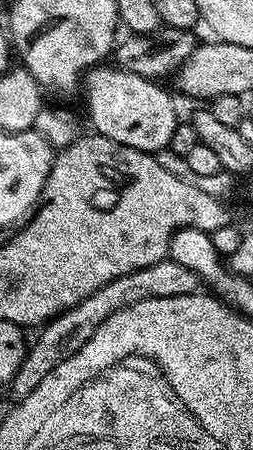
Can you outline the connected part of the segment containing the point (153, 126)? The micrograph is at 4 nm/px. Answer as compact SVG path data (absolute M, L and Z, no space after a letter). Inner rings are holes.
M97 64L87 71L82 78L82 90L88 93L88 118L92 121L91 129L97 134L106 136L118 144L126 144L126 148L145 150L147 154L156 154L168 150L170 136L174 136L174 128L178 125L176 118L176 102L163 90L159 81L142 76L134 76L134 72L121 70L115 64Z

